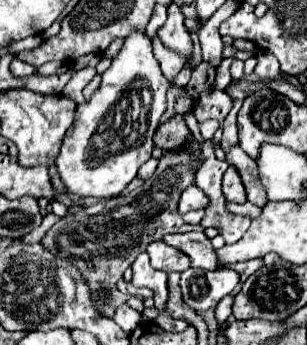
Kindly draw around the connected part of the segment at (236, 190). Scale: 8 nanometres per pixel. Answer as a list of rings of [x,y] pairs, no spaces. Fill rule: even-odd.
[[[229,165],[229,169],[223,175],[223,195],[231,203],[245,203],[247,201],[247,195],[245,195],[243,183],[241,183],[241,177],[239,177],[237,169],[231,167],[231,165]]]

